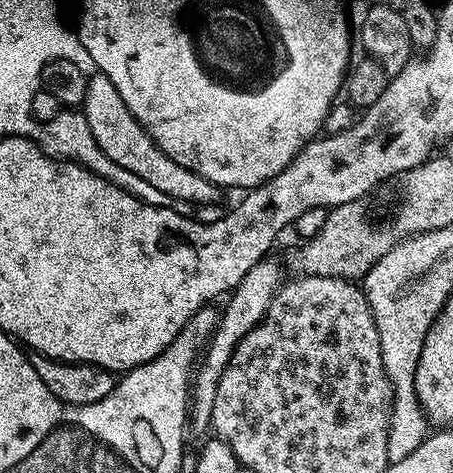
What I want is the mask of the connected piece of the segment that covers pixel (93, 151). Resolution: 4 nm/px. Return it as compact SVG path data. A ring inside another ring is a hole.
M64 108L59 114L52 116L52 120L35 122L32 128L37 134L35 137L40 140L48 137L49 134L54 134L54 147L49 147L48 150L50 157L77 162L79 166L86 167L93 174L99 174L102 178L115 182L121 190L135 194L142 202L151 202L154 206L167 206L168 209L177 214L189 215L191 213L191 203L175 200L173 196L168 196L166 193L152 188L152 184L148 184L148 180L140 180L140 176L132 176L132 172L112 164L112 160L108 160L108 156L104 156L104 152L100 152L100 144L96 144L96 139L92 137L92 131L88 128L88 120L82 115L81 109Z

